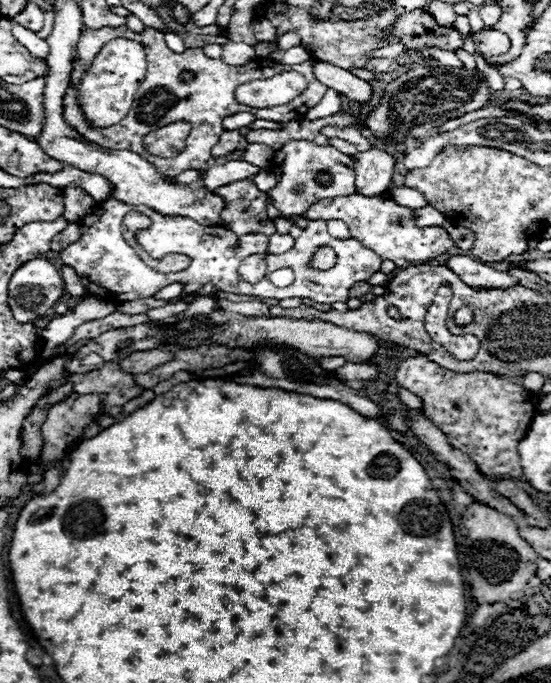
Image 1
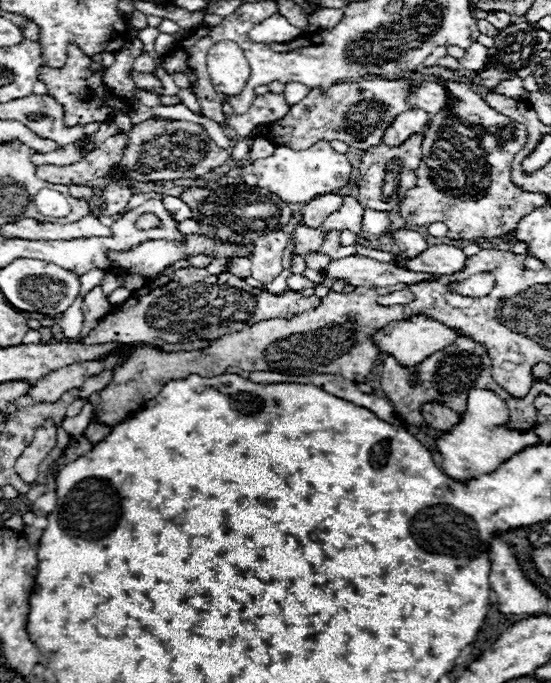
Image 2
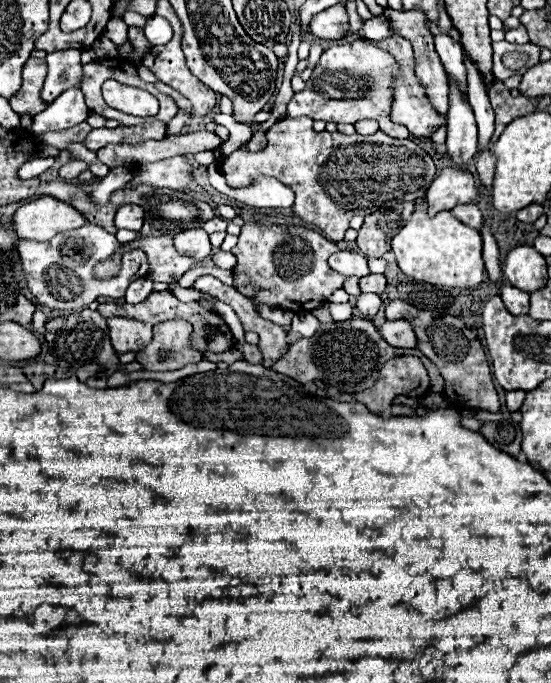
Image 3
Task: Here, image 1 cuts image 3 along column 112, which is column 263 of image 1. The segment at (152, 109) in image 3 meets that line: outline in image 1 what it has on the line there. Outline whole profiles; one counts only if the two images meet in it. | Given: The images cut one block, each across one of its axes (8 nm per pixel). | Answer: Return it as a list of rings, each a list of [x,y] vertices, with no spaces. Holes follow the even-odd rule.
[[[284,72],[268,80],[254,80],[236,88],[236,100],[252,108],[272,108],[288,104],[306,90],[306,78],[298,72]]]

